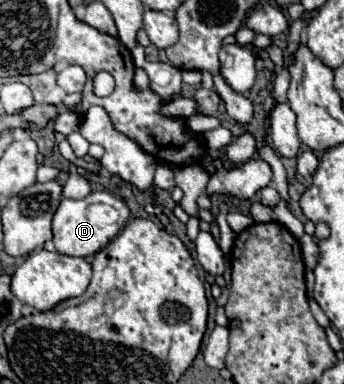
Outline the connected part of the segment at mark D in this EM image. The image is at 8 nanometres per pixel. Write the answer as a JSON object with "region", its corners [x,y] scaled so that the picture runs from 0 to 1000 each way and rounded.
{"region":[[[267,497],[244,518],[180,518],[169,549],[151,570],[157,643],[169,659],[209,669],[267,669],[279,664],[326,617],[349,607],[378,565],[372,534],[314,497]]]}

